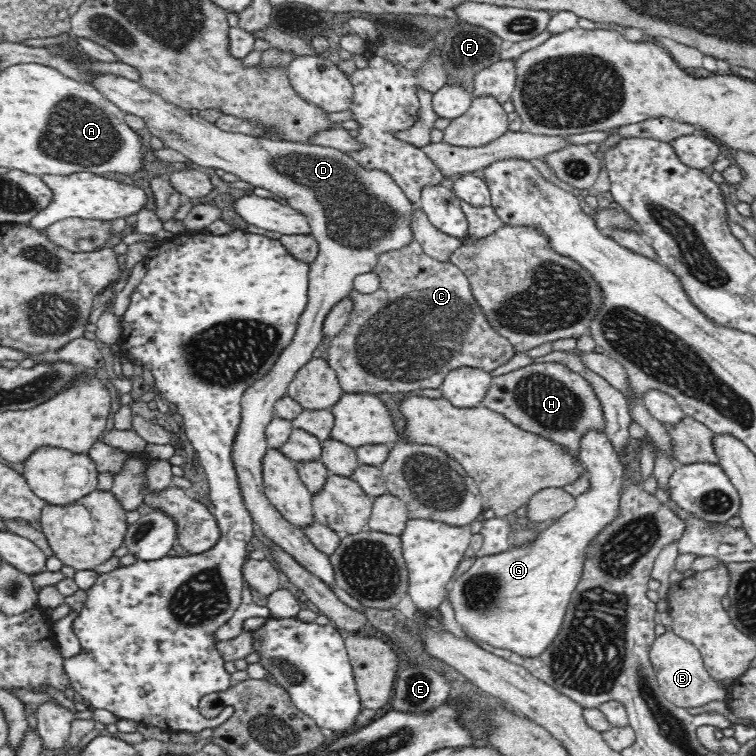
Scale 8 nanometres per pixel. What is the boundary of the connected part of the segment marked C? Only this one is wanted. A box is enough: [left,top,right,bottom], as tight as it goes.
[328,241,516,393]

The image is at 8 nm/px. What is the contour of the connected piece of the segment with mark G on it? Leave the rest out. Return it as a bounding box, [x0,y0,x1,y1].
[444,430,624,658]

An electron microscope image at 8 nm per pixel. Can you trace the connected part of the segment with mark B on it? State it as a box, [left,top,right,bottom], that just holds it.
[649,631,727,708]

